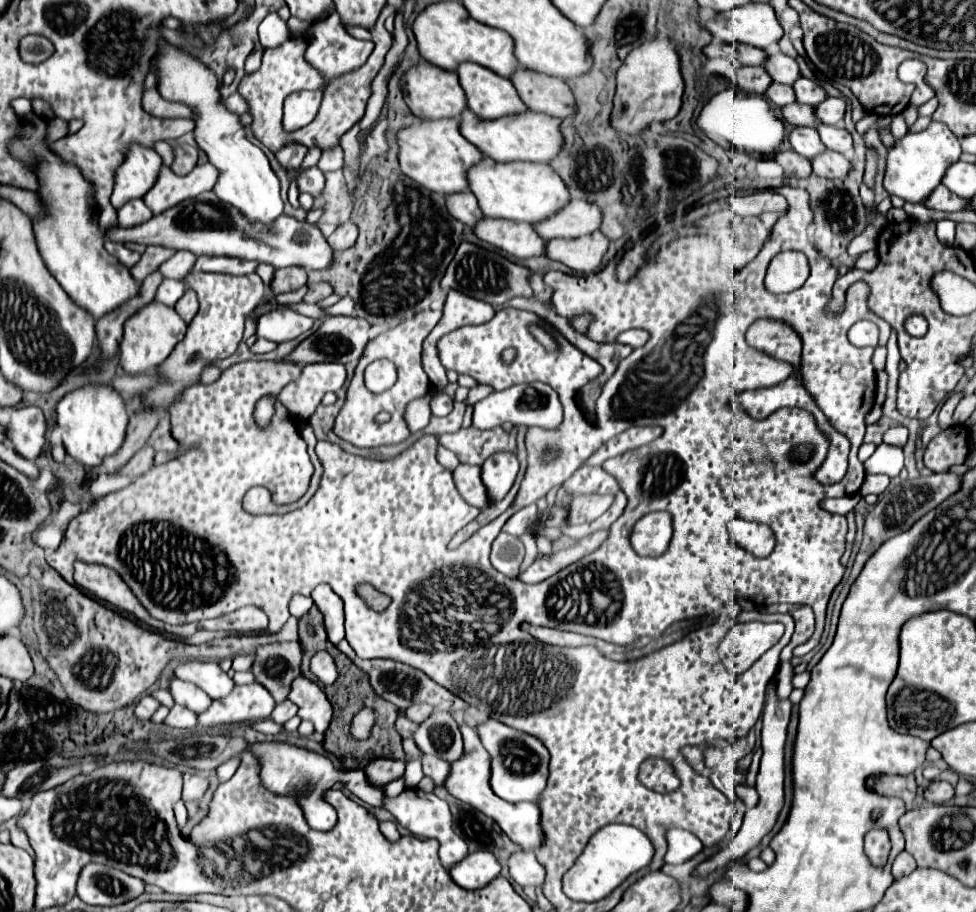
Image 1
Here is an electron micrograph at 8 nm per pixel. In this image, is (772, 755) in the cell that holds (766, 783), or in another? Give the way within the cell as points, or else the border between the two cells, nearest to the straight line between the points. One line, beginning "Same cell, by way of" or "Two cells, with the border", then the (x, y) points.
Same cell, by way of (766, 769)

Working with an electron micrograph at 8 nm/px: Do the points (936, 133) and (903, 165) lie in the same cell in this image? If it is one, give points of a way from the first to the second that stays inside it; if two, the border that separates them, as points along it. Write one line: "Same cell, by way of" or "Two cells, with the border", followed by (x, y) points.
Same cell, by way of (926, 157)

